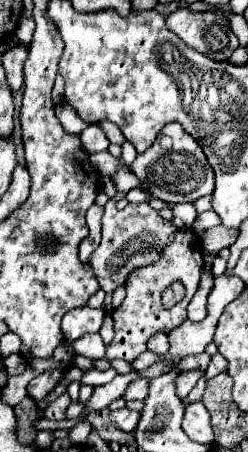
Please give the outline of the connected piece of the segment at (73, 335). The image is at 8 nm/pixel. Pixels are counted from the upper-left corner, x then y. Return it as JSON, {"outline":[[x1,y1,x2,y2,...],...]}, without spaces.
{"outline":[[92,307,72,309,62,319,62,331,66,339,76,341,86,333,98,333,102,327,102,321,104,321,102,309,92,309]]}

